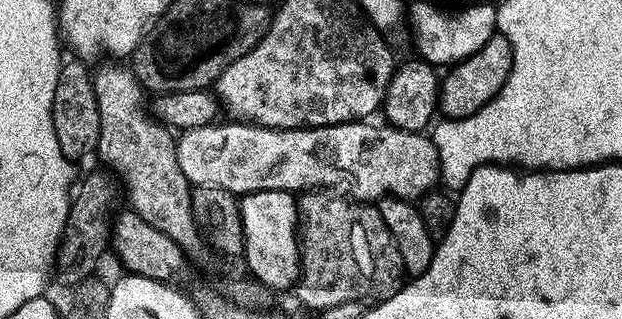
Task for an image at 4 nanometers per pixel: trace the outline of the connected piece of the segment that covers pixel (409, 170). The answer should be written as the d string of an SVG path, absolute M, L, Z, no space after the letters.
M235 120L225 123L191 128L179 135L176 159L191 185L218 186L237 196L258 191L302 192L321 188L347 194L355 201L376 202L383 197L413 201L433 189L440 178L436 146L429 135L417 131L394 129L386 124L376 126L368 120L302 129L271 129Z

